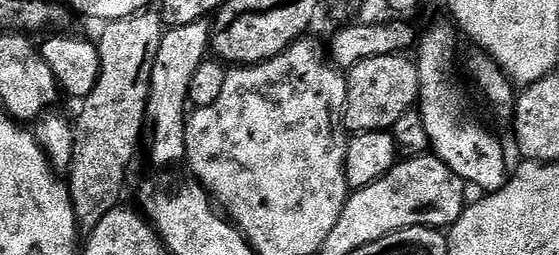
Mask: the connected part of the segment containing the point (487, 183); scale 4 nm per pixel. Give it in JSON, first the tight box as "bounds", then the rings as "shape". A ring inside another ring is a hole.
{"bounds":[414,22,510,193],"shape":[[[451,22],[448,23],[436,23],[425,35],[423,32],[419,36],[414,54],[420,82],[418,110],[422,125],[426,125],[431,154],[445,163],[460,178],[461,183],[469,188],[477,187],[480,193],[491,193],[502,189],[508,182],[510,166],[504,160],[503,145],[476,120],[472,103],[468,100],[469,88],[465,80],[456,76],[458,31]]]}

